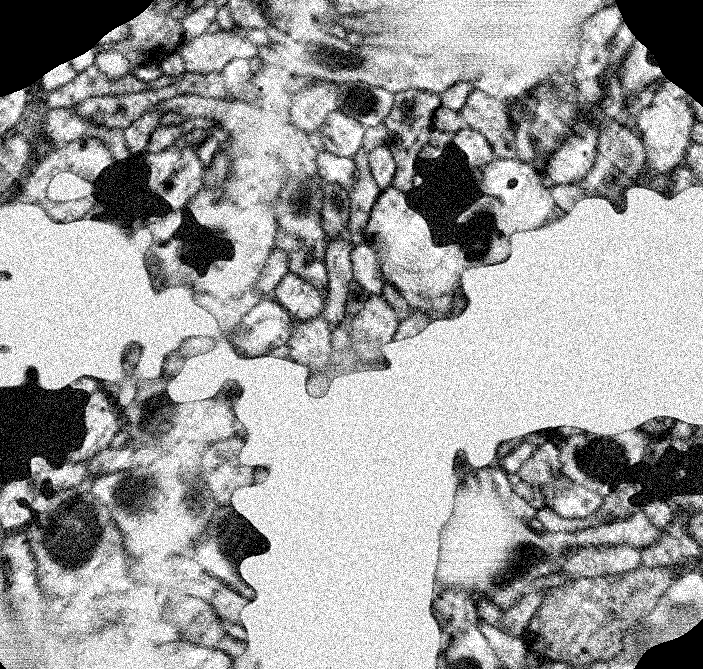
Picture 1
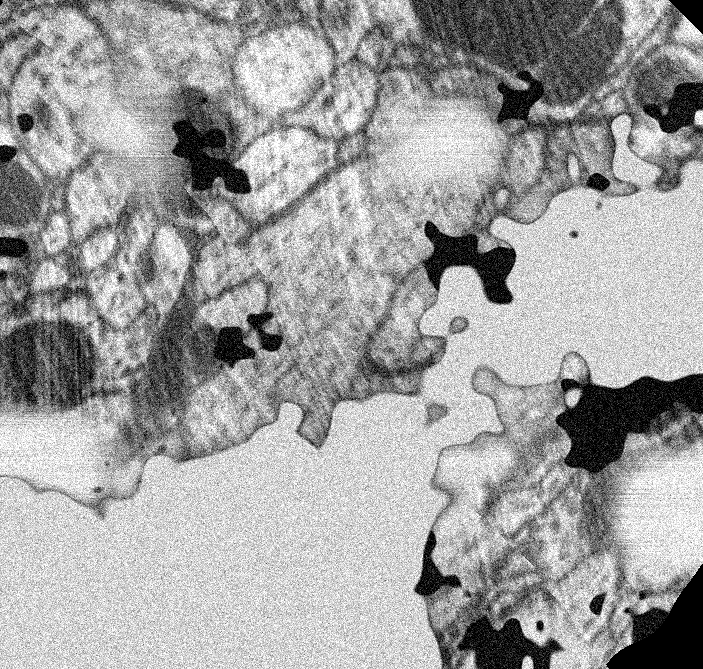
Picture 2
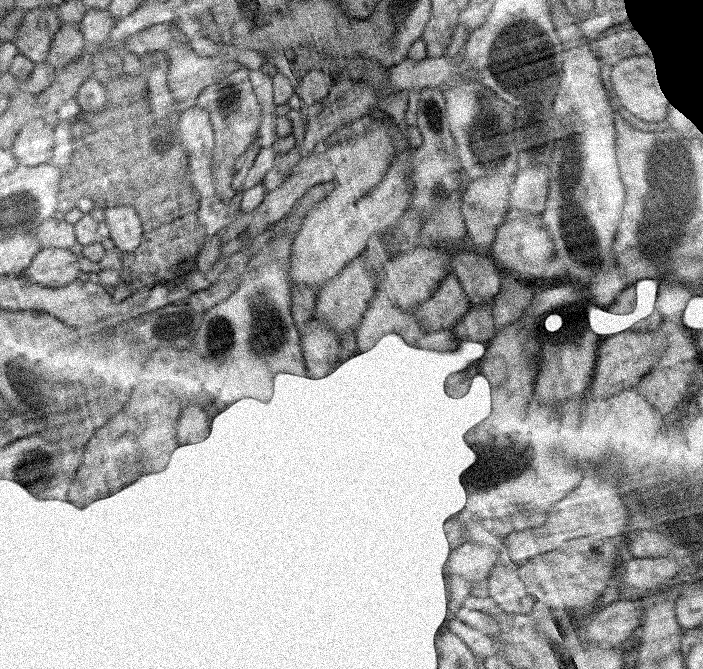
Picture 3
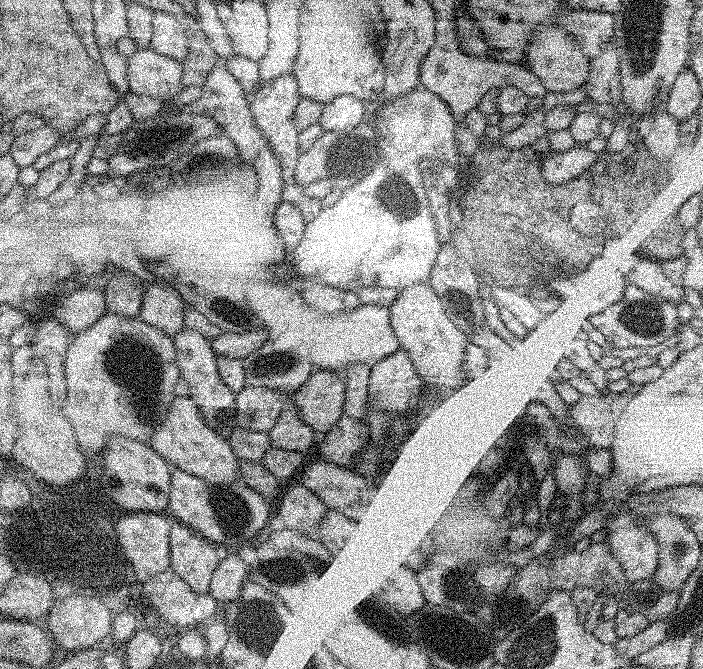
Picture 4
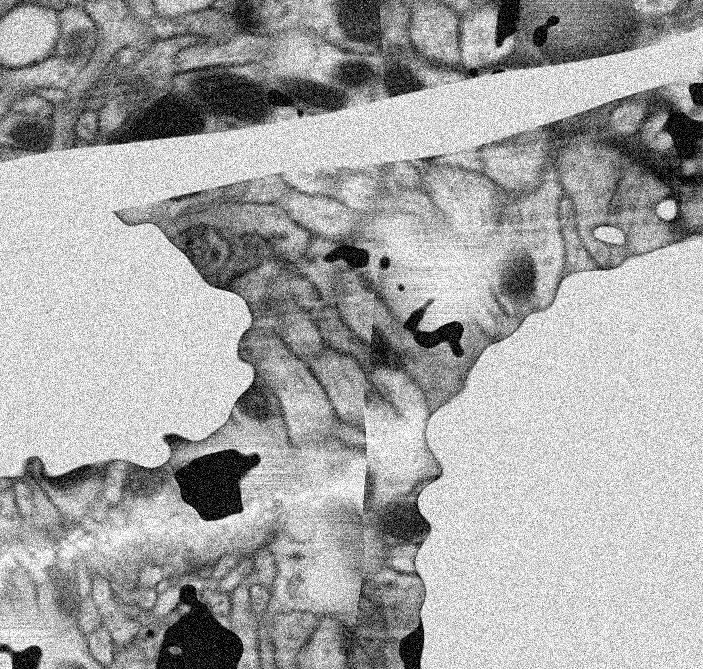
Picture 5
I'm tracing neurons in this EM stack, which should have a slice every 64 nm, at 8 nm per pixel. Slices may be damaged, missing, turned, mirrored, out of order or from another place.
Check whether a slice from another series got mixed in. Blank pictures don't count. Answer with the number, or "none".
2

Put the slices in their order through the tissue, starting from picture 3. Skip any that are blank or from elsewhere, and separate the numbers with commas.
3, 4, 5, 1

